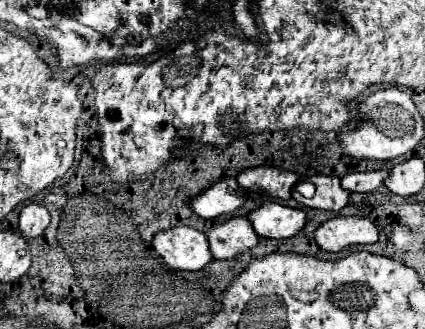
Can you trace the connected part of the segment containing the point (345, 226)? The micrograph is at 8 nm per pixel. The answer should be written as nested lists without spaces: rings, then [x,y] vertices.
[[[334,217],[316,229],[316,243],[328,253],[342,253],[352,245],[378,241],[378,229],[364,217]]]

